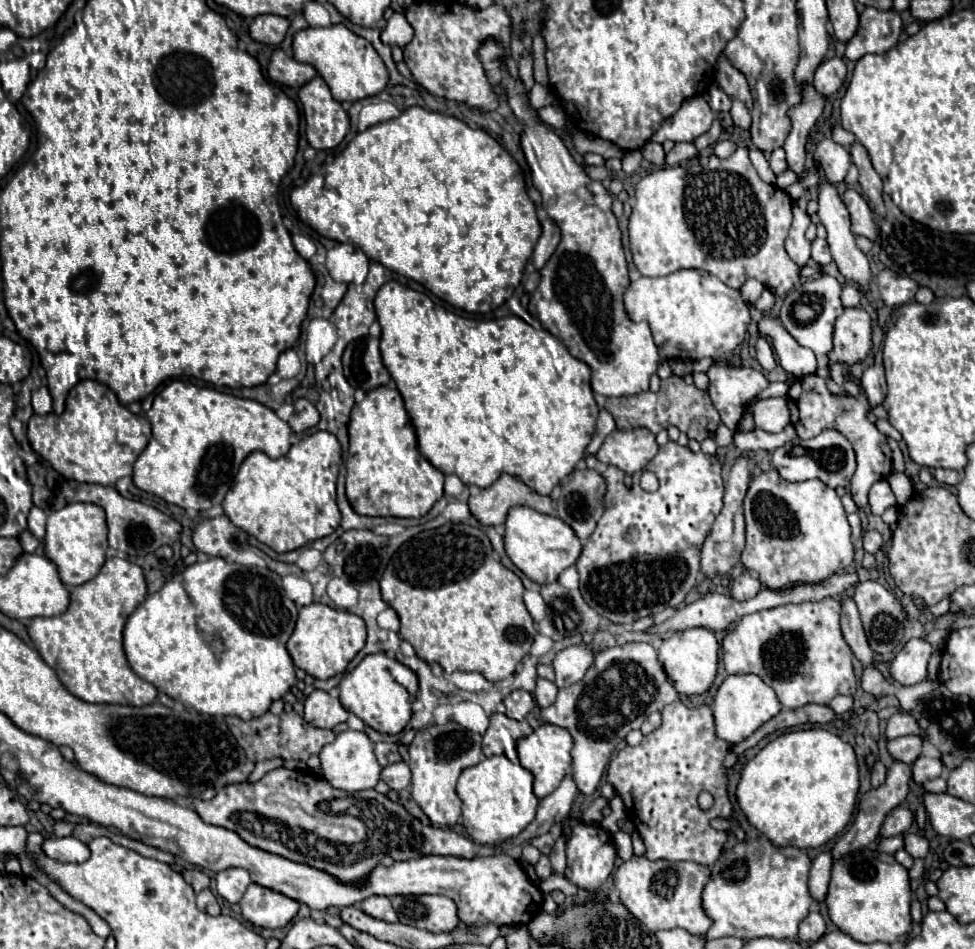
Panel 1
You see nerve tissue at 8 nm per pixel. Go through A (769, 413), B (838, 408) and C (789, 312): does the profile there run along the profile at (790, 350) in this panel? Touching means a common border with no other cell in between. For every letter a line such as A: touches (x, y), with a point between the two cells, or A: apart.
A: apart
B: touches (805, 375)
C: touches (798, 342)

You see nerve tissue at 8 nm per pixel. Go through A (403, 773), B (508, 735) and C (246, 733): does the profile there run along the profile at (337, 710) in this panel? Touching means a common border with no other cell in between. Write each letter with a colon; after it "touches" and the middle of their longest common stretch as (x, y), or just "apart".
A: apart
B: apart
C: touches (313, 725)

